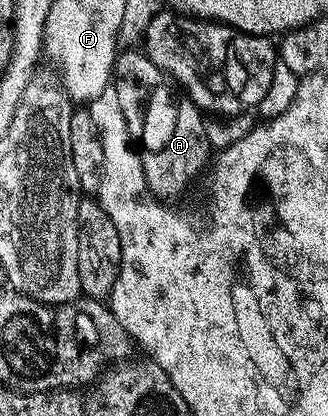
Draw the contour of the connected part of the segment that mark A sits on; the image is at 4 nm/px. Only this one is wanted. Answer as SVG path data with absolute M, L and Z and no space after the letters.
M128 47L125 53L117 52L110 87L118 95L122 119L126 119L128 136L139 152L150 191L161 199L172 199L168 197L178 196L209 164L205 118L187 93L148 58L147 52L137 49Z

